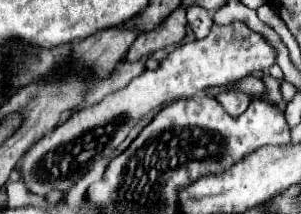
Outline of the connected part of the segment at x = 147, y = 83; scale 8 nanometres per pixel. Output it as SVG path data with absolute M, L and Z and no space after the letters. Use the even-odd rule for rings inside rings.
M232 23L232 25L224 25L224 27L214 25L206 39L196 39L192 43L184 43L184 45L176 47L164 61L160 61L158 69L144 71L142 75L132 79L124 89L110 93L100 103L84 107L78 113L74 111L64 123L60 123L48 135L44 135L40 141L36 141L24 153L24 157L22 157L22 161L18 163L16 169L18 169L26 189L32 195L46 197L54 189L56 191L68 191L76 183L76 179L80 179L82 175L86 175L94 167L96 161L110 157L112 151L128 137L130 127L134 127L152 109L156 109L160 105L174 103L178 99L190 99L198 91L204 91L204 89L214 87L214 85L226 85L226 83L238 81L238 79L246 77L252 71L268 71L274 63L276 63L276 51L272 47L268 47L268 43L266 43L266 39L262 35L256 35L254 31L244 27L244 23Z

